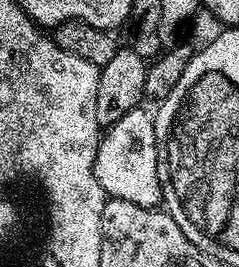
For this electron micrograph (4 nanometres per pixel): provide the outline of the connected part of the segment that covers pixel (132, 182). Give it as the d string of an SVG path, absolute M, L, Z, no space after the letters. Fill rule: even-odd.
M144 107L131 109L107 128L94 159L94 175L98 175L98 183L102 183L108 197L126 199L126 203L138 203L138 207L147 209L161 204L156 122L151 112L147 113Z

